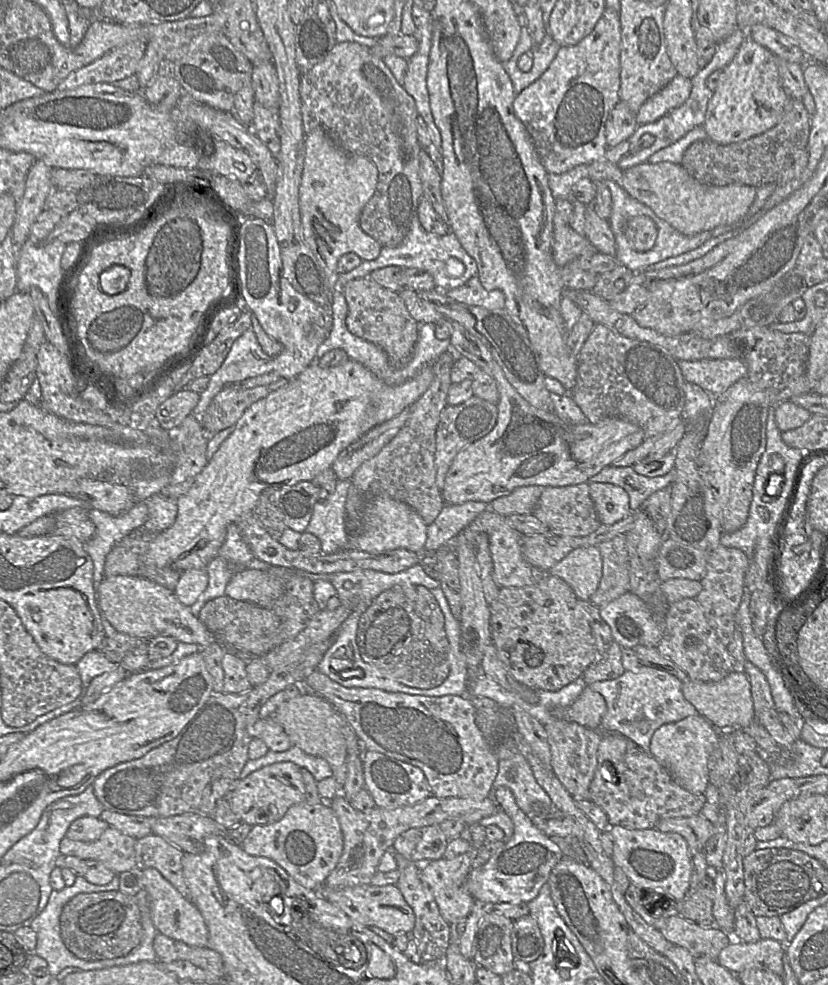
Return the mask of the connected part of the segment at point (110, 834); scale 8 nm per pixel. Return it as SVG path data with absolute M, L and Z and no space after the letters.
M109 826L92 842L64 837L60 842L60 852L62 856L99 861L119 875L136 867L135 844L136 839Z

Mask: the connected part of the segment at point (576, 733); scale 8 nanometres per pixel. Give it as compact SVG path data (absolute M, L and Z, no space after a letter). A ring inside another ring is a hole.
M555 719L544 726L548 735L551 764L555 775L576 800L587 799L591 782L598 768L597 754L602 734L563 719Z

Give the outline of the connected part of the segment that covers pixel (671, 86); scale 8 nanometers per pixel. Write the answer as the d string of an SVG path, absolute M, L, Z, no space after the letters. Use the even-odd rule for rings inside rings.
M676 75L642 104L636 115L638 125L657 121L670 110L683 105L690 96L691 88L690 78Z

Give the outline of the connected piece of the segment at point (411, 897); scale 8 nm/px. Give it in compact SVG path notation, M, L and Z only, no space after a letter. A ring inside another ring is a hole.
M398 856L400 877L397 882L397 887L415 914L416 922L410 936L417 944L422 963L444 961L446 951L451 945L451 927L441 916L432 892L428 886L421 881L420 865L423 864L417 864Z

